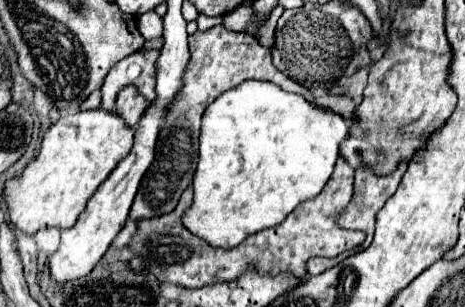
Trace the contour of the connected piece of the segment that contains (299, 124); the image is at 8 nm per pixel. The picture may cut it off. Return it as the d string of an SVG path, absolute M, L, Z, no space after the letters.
M246 80L242 82L240 86L224 92L216 102L212 102L202 118L202 134L200 134L200 158L198 158L198 166L196 166L196 172L194 172L194 202L190 204L190 208L184 212L184 226L192 232L192 234L198 234L198 238L202 238L204 242L208 242L210 246L214 248L234 248L238 246L240 242L244 242L250 234L256 234L264 228L272 228L272 226L278 226L280 222L284 222L284 218L304 200L310 200L314 196L320 194L320 190L324 188L324 184L328 182L332 170L334 170L334 164L336 164L336 158L338 158L338 148L340 148L340 142L348 136L348 126L344 122L342 116L330 112L330 110L322 110L318 106L312 106L308 100L304 100L302 96L298 94L292 94L292 92L286 92L282 90L280 86L276 84L270 84L270 82L260 82L260 80Z

